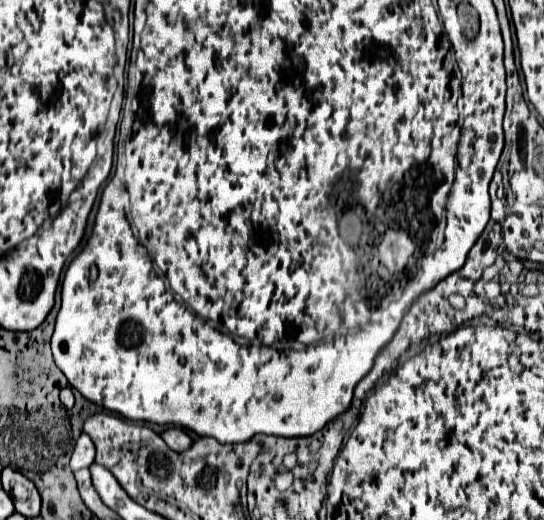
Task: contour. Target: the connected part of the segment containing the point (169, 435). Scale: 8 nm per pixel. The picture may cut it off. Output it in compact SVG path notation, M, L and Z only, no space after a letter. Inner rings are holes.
M179 427L167 429L161 437L163 437L163 439L165 439L165 443L167 443L173 451L177 451L177 453L187 451L187 449L193 445L193 439L191 439L183 429L179 429Z

